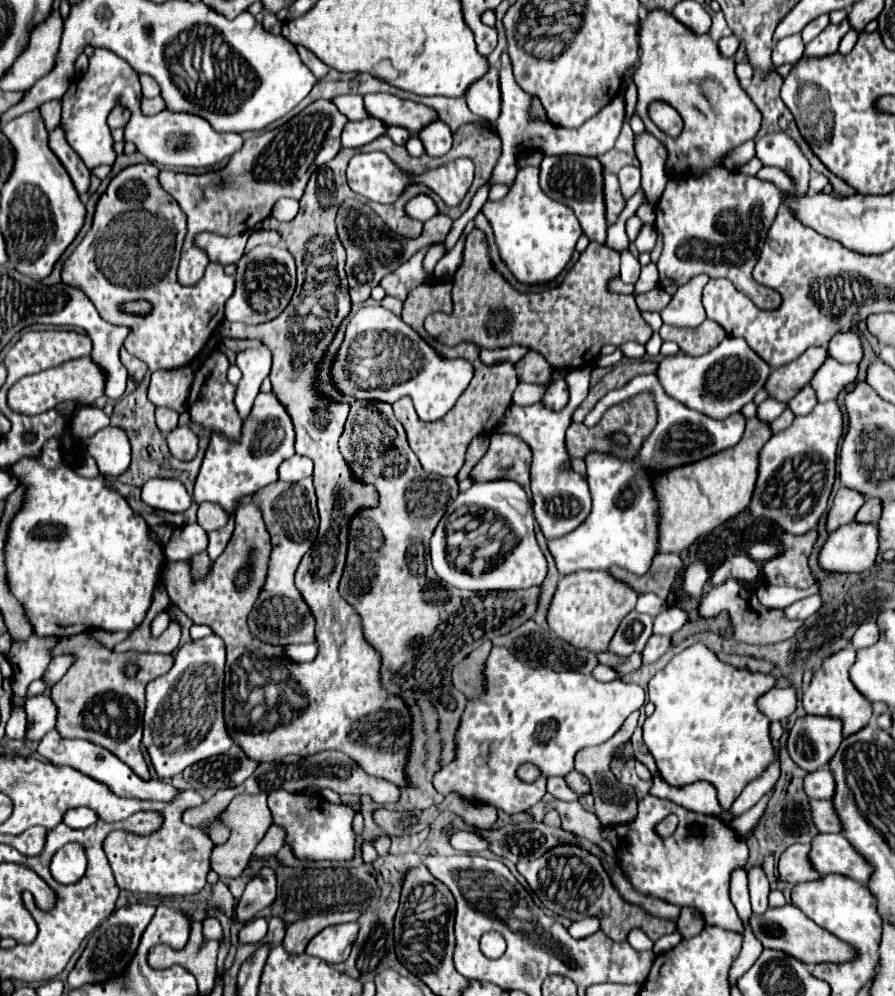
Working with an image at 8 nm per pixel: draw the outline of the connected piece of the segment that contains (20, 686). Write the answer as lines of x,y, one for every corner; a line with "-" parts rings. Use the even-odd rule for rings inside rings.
32,633
26,641
14,641
8,659
20,667
20,673
12,681
12,691
16,697
26,697
28,685
40,679
52,659
52,649
58,637
40,637

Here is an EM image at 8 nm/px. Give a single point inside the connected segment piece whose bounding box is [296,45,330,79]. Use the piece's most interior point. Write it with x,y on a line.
320,70

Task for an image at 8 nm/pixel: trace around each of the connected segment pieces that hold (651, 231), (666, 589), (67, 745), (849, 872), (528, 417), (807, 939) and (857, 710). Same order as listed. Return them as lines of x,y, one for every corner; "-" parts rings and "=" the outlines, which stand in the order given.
644,225
634,243
640,253
652,253
652,249
656,247
656,229
652,225
=
660,553
660,555
656,555
650,571
640,577
632,575
630,571
626,571
622,567
612,567
610,573
614,577
626,581
640,593
654,591
658,597
666,599
670,593
670,587
674,583
674,575
680,571
680,567
682,567
682,559
676,553
=
56,729
48,731
42,737
42,741
38,745
38,753
54,765
68,765
68,767
80,771
82,775
96,779
98,783
106,785
114,795
124,797
124,799
134,797
134,799
142,799
142,801
174,801
178,795
178,791
170,783
164,783
160,779
156,779
156,781
154,779
152,781
138,779
138,775
134,771
130,771
130,767
126,763
122,763
116,755
112,755
108,749
98,747
98,745
84,741
84,739
64,739
=
820,833
820,839
812,843
810,859
812,865
816,865
816,871
820,871
822,875
844,875
866,887
874,873
874,867
850,845
844,835
=
584,365
584,367
568,371
566,383
568,383
568,391
570,391
570,401
566,403
564,409
552,411
542,401
534,403
534,405
526,405
526,407
512,405
506,411
504,419
500,421
500,425
496,429
500,433
520,435
530,445
530,449
534,453
534,459
532,459
534,515
536,515
536,521
538,521
542,533
546,535
546,539
558,539
562,535
568,535
570,531
574,531
576,527
580,527
580,523
584,523
586,517
590,515
590,491
588,491
588,483
578,473
560,473
562,465
570,459
570,455
566,451
566,429
572,423
574,409
588,395
590,371
592,371
590,365
=
784,905
780,909
770,909
760,919
756,919
752,915
750,925
752,925
756,937
762,941
764,947
788,951
788,955
796,955
796,959
800,959
808,967
814,967
818,963
848,963
848,961
854,961
858,957
858,951
852,945
836,939
830,931
818,927
814,921
810,921
794,905
=
846,647
846,649
830,655
828,659
824,659
822,667
812,677
810,687
802,695
802,705
804,705
806,713
808,715
824,715
824,717
840,719
844,737
858,733
872,719
872,703
864,695
860,695
860,691
852,685
852,681
848,677
848,671
854,663
854,657
856,657
856,649

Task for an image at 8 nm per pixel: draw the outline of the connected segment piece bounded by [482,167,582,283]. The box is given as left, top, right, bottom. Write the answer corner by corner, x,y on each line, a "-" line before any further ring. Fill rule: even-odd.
524,167
516,179
516,187
500,201
486,201
482,213
492,223
502,259
524,283
546,283
560,275
570,261
576,241
582,235
574,211
550,199
538,183
540,167

